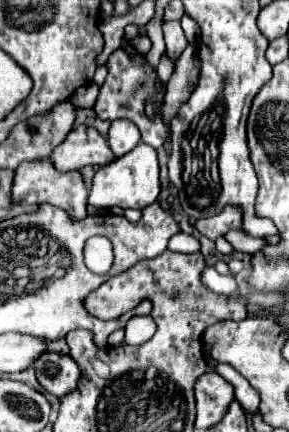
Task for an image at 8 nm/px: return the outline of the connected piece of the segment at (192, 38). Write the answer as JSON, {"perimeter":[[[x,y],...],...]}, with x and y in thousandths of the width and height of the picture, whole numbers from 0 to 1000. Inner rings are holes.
{"perimeter":[[[651,37],[630,42],[623,51],[630,51],[630,65],[637,65],[637,74],[644,74],[651,97],[671,102],[671,97],[678,97],[678,83],[685,83],[685,56],[678,56],[664,42],[651,42]]]}

